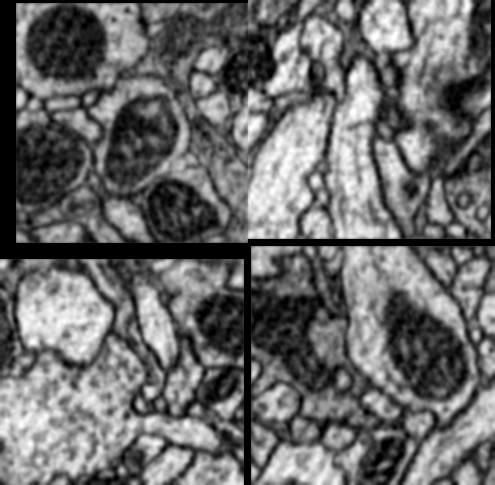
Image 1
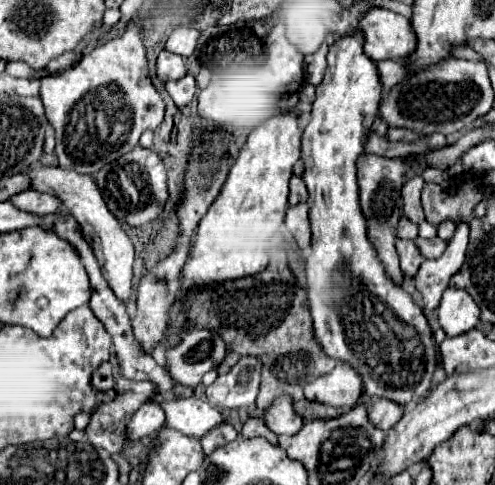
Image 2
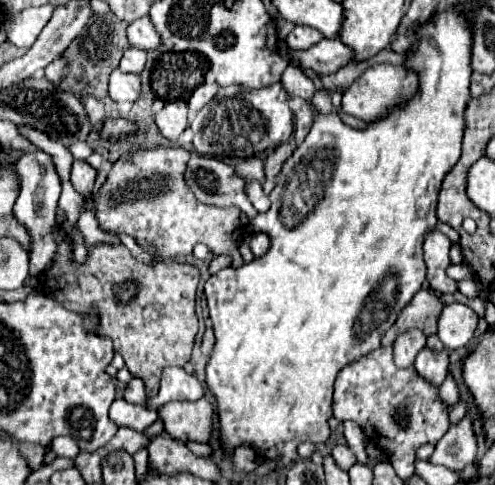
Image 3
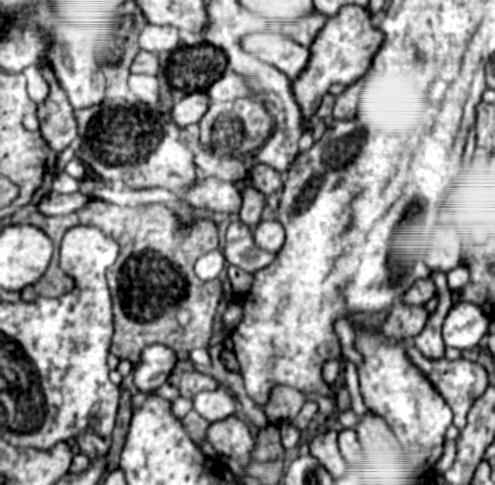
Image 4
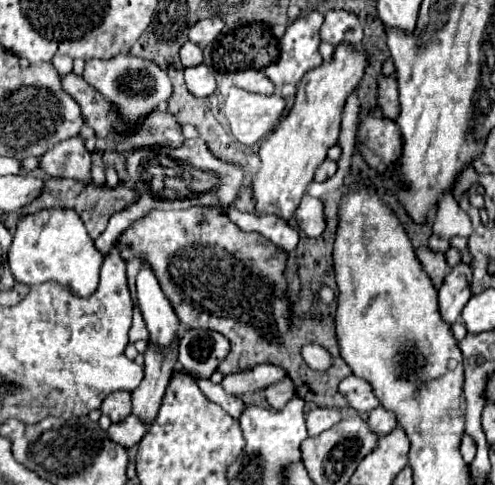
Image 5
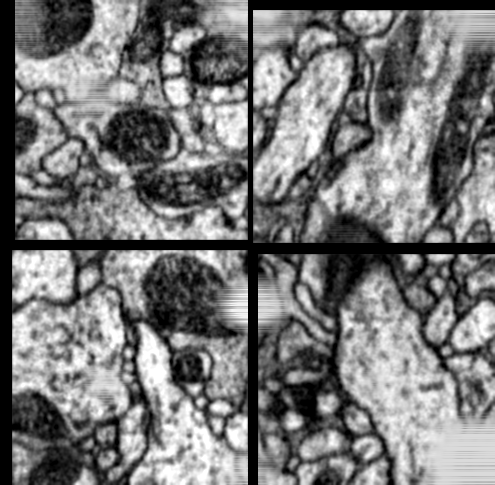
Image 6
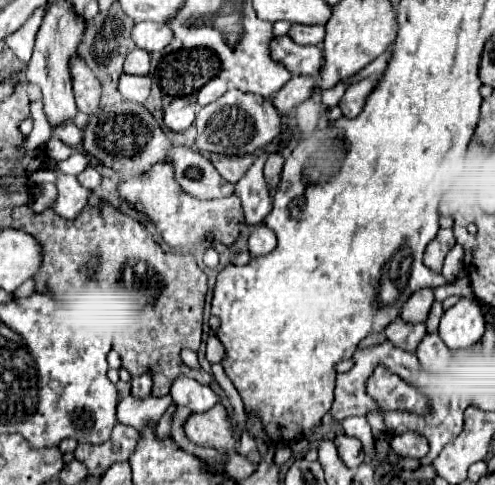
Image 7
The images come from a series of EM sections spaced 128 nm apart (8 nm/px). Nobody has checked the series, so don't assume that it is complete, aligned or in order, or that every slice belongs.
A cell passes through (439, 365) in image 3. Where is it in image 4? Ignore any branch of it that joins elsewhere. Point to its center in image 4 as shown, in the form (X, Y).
(429, 341)

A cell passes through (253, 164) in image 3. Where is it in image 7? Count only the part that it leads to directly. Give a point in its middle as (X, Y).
(232, 169)

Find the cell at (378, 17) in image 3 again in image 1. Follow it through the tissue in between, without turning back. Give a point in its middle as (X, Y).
(267, 218)

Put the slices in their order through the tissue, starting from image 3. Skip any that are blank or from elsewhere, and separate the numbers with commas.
3, 7, 4, 6, 5, 1, 2

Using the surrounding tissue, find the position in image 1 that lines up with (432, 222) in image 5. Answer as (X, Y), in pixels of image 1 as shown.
(432, 223)

